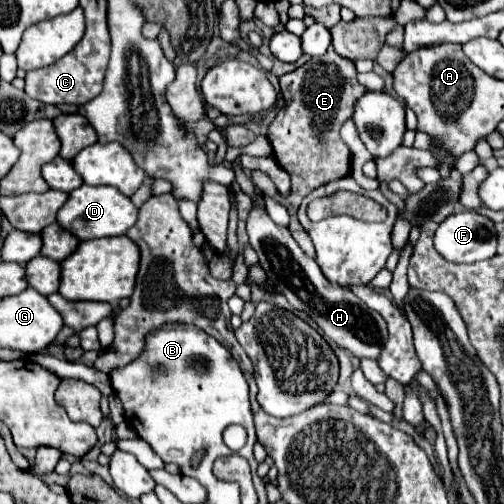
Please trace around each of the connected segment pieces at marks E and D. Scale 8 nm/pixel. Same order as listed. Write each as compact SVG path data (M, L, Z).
M327 49L325 55L313 57L299 69L279 77L281 83L281 93L285 99L283 109L277 113L273 123L269 125L267 139L271 141L273 153L277 163L291 175L291 193L289 195L279 195L273 181L265 173L251 172L251 181L255 187L261 189L265 197L273 197L277 203L285 205L291 223L289 231L293 239L299 243L299 247L309 255L315 257L315 249L311 243L311 237L305 233L297 219L297 209L313 189L337 181L345 175L351 173L351 151L345 145L345 141L339 137L341 125L351 117L351 109L355 101L367 91L359 81L357 81L357 69L355 63L349 59L343 59L335 53L335 49Z
M81 185L79 189L69 193L63 209L59 209L57 213L57 223L63 225L63 229L67 229L69 233L73 233L79 241L123 235L129 227L133 227L135 221L137 221L137 209L133 207L131 199L125 197L115 187Z

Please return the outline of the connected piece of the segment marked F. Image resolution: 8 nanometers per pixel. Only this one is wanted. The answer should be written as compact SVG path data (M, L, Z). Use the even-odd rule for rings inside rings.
M473 211L453 213L451 217L447 217L447 221L443 221L443 225L437 227L433 241L435 241L437 253L451 263L475 263L475 261L491 259L497 247L497 235L495 235L493 221Z

